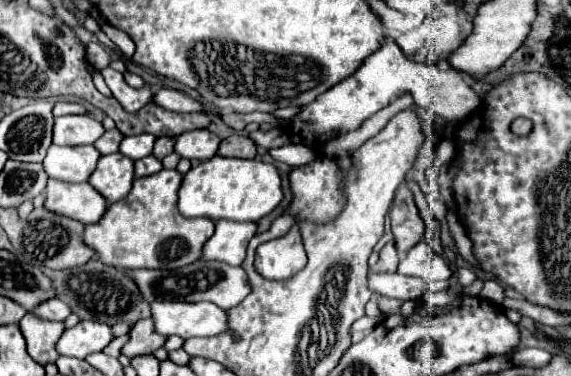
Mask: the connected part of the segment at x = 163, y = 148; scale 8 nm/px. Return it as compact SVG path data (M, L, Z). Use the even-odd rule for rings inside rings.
M159 137L157 141L155 141L155 149L153 149L153 155L157 157L157 159L163 159L165 155L169 155L169 153L173 153L173 137Z

